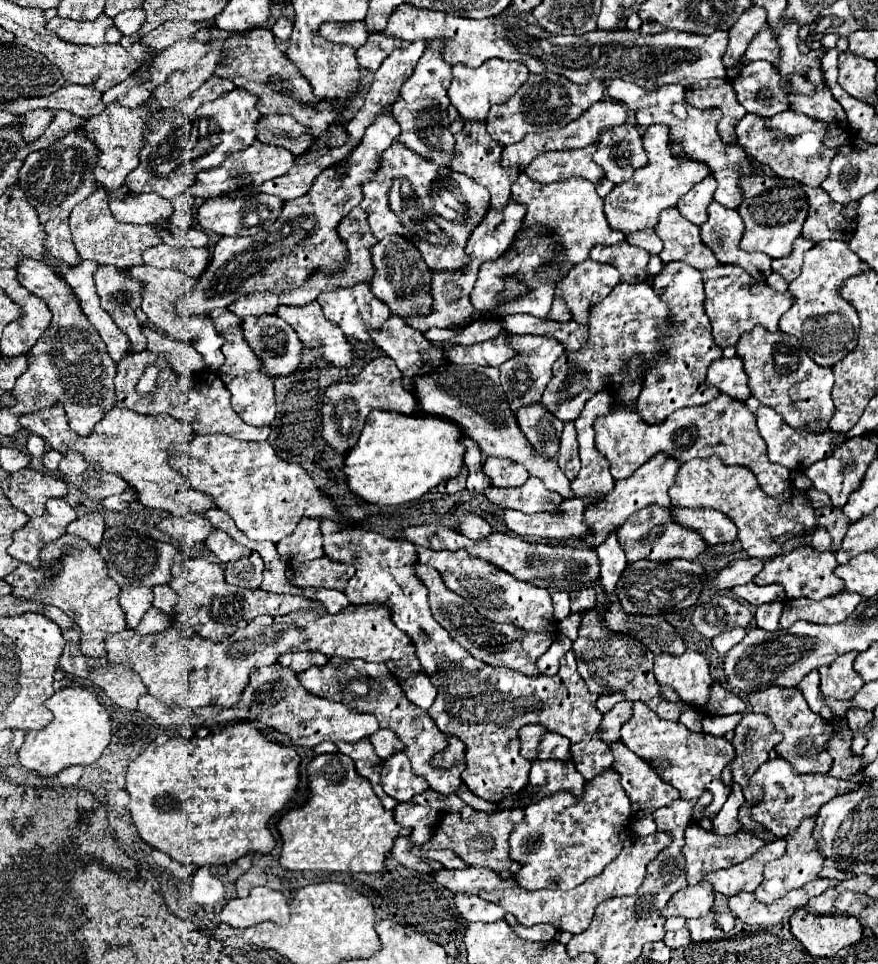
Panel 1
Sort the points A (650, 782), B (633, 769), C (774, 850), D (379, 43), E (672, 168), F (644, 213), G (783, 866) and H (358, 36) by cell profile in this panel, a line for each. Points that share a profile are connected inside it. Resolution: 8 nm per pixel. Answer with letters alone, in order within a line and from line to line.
A B
C
D
E F
G
H

